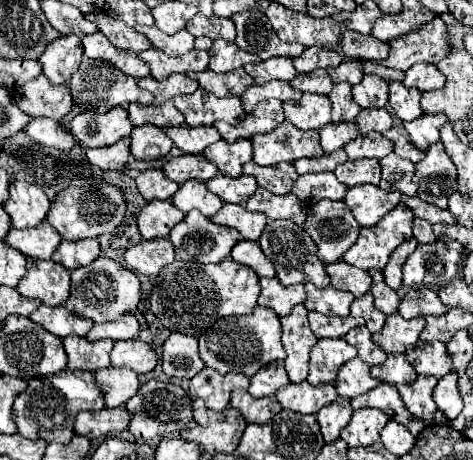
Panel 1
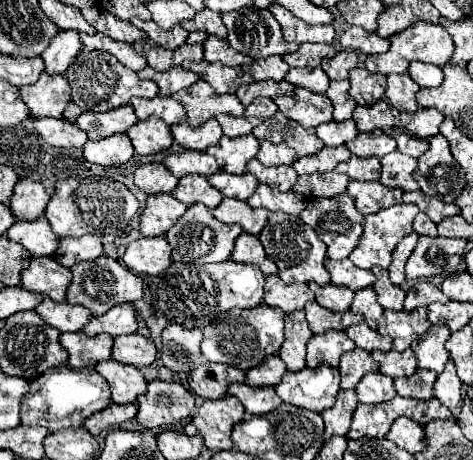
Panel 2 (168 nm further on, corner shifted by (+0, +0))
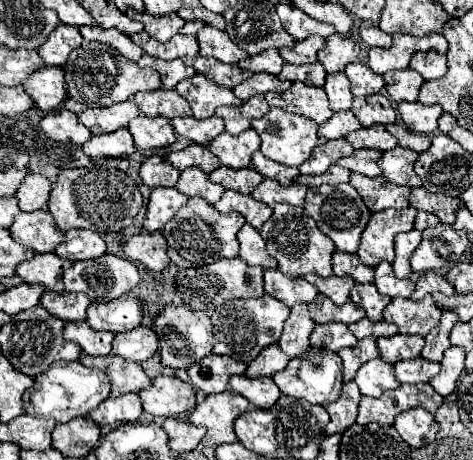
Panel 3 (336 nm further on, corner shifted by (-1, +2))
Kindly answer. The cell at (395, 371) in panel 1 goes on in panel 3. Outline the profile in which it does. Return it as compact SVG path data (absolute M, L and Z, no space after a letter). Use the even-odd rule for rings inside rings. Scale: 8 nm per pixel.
M396 334L392 338L378 338L376 344L378 344L382 360L396 364L398 360L418 358L421 355L422 346L424 346L424 338L422 336Z

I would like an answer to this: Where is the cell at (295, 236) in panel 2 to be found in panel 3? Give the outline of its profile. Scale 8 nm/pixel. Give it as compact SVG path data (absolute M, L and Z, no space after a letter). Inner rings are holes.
M276 204L274 214L260 228L260 234L268 244L268 254L278 260L278 264L280 264L278 268L286 276L304 276L308 272L316 272L322 278L332 276L332 262L330 260L336 250L334 242L318 230L314 218L306 216L304 208L290 206L290 204Z

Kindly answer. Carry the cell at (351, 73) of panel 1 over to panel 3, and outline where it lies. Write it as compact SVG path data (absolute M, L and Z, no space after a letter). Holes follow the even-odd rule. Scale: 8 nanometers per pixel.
M332 34L326 38L326 46L318 50L318 60L326 72L344 72L344 68L354 62L360 54L360 44L352 38Z

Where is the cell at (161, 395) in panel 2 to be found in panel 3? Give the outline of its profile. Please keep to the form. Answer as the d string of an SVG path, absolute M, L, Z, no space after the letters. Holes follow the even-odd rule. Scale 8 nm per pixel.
M156 376L152 386L140 390L142 406L152 416L180 418L196 408L196 390L176 376Z

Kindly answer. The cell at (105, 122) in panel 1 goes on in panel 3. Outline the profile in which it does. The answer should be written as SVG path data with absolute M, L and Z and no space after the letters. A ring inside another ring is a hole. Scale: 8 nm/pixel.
M120 102L108 108L86 108L80 114L80 122L92 134L108 134L118 128L128 128L130 120L140 114L136 102Z

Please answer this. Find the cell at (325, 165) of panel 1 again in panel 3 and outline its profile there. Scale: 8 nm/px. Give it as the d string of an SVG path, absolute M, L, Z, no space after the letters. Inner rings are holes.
M346 138L328 140L326 144L314 148L312 156L300 166L300 172L302 172L302 174L322 174L322 172L326 172L332 164L336 164L338 158L350 156L352 152L354 152L354 148L348 144Z

